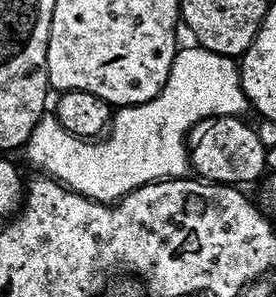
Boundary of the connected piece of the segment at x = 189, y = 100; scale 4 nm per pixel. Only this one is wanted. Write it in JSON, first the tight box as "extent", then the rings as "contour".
{"extent":[23,46,249,204],"contour":[[[182,46],[177,52],[175,61],[171,61],[171,73],[167,73],[167,81],[161,92],[146,103],[136,103],[133,107],[114,110],[104,137],[96,141],[81,139],[78,135],[72,135],[70,131],[63,129],[56,114],[46,113],[35,125],[31,137],[25,143],[23,154],[38,167],[36,169],[38,172],[48,175],[49,178],[65,184],[71,190],[78,191],[97,203],[110,204],[123,198],[129,191],[153,183],[156,179],[182,178],[191,167],[191,155],[187,150],[185,134],[200,119],[209,121],[222,115],[241,117],[246,114],[244,111],[249,110],[249,99],[243,93],[238,64],[230,56],[211,53],[206,47]]]}

